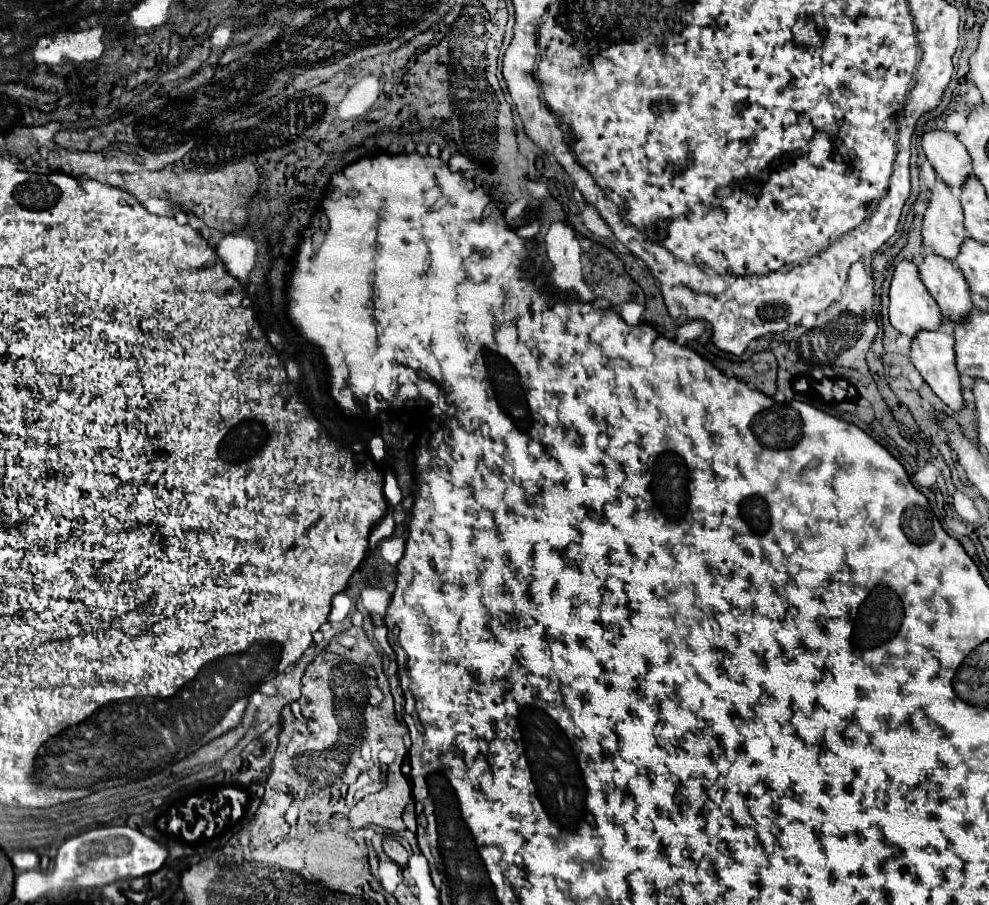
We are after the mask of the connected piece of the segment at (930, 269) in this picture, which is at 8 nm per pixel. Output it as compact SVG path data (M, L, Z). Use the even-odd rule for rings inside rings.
M926 253L924 261L918 265L918 273L930 295L940 305L942 315L958 321L970 313L972 301L968 283L952 261L946 261L936 253Z

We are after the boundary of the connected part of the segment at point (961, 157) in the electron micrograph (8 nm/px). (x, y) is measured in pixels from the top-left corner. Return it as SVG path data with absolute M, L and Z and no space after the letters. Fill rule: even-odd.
M928 131L922 135L922 149L936 169L936 175L952 187L960 187L964 177L972 173L970 155L954 133Z

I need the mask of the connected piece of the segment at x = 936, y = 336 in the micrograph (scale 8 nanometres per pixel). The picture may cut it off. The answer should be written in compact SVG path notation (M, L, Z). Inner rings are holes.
M924 331L924 333L916 333L916 337L912 339L912 365L920 371L922 379L932 387L932 391L952 409L958 411L964 405L962 399L962 387L960 387L960 375L956 371L956 363L954 363L954 337L944 333L944 331Z

